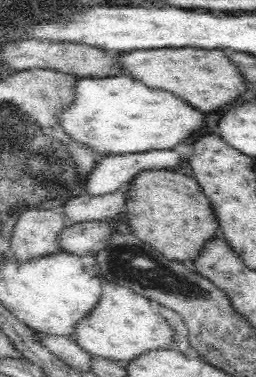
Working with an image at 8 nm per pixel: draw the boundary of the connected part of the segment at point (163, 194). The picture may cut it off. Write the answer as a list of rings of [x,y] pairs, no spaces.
[[[146,169],[126,184],[123,191],[123,212],[126,213],[131,233],[168,259],[181,263],[192,261],[206,241],[218,234],[210,202],[202,194],[196,179],[190,176],[168,169]]]

